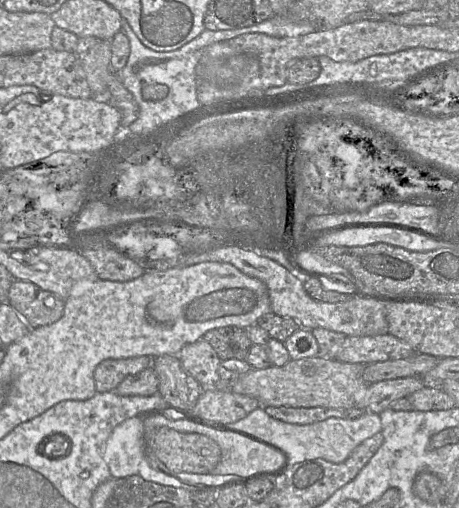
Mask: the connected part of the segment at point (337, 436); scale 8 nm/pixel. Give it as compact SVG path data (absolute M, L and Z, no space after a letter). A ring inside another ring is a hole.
M258 407L245 418L224 424L222 431L246 434L276 446L286 455L287 466L291 467L315 459L342 463L363 441L380 433L382 424L379 414L376 413L365 413L359 418L349 420L332 417L312 424L290 424L271 417L265 408Z

